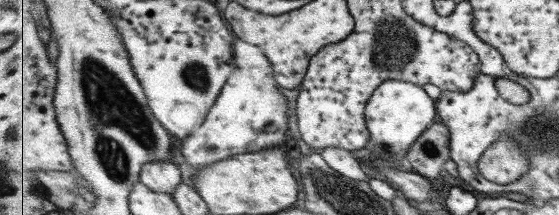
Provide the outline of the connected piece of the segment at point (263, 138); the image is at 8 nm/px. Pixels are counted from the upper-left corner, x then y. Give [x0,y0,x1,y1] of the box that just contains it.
[181,38,288,170]

